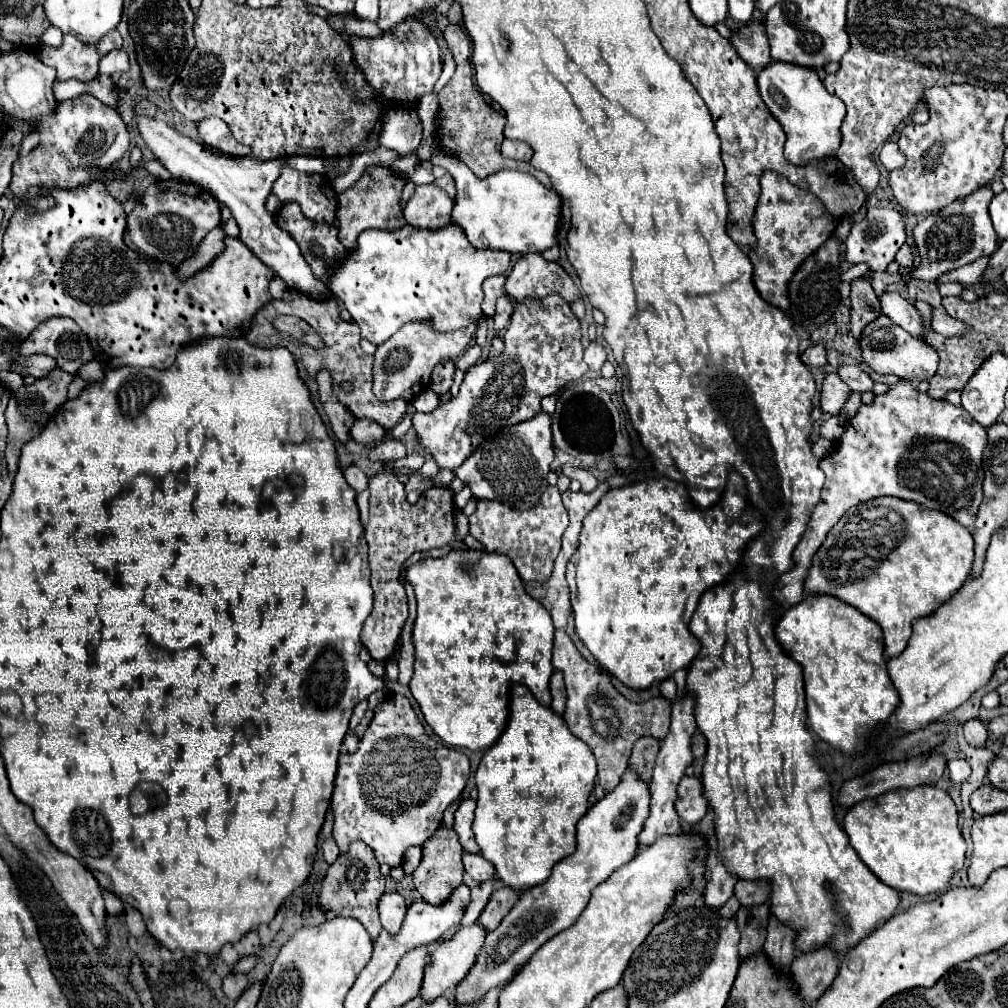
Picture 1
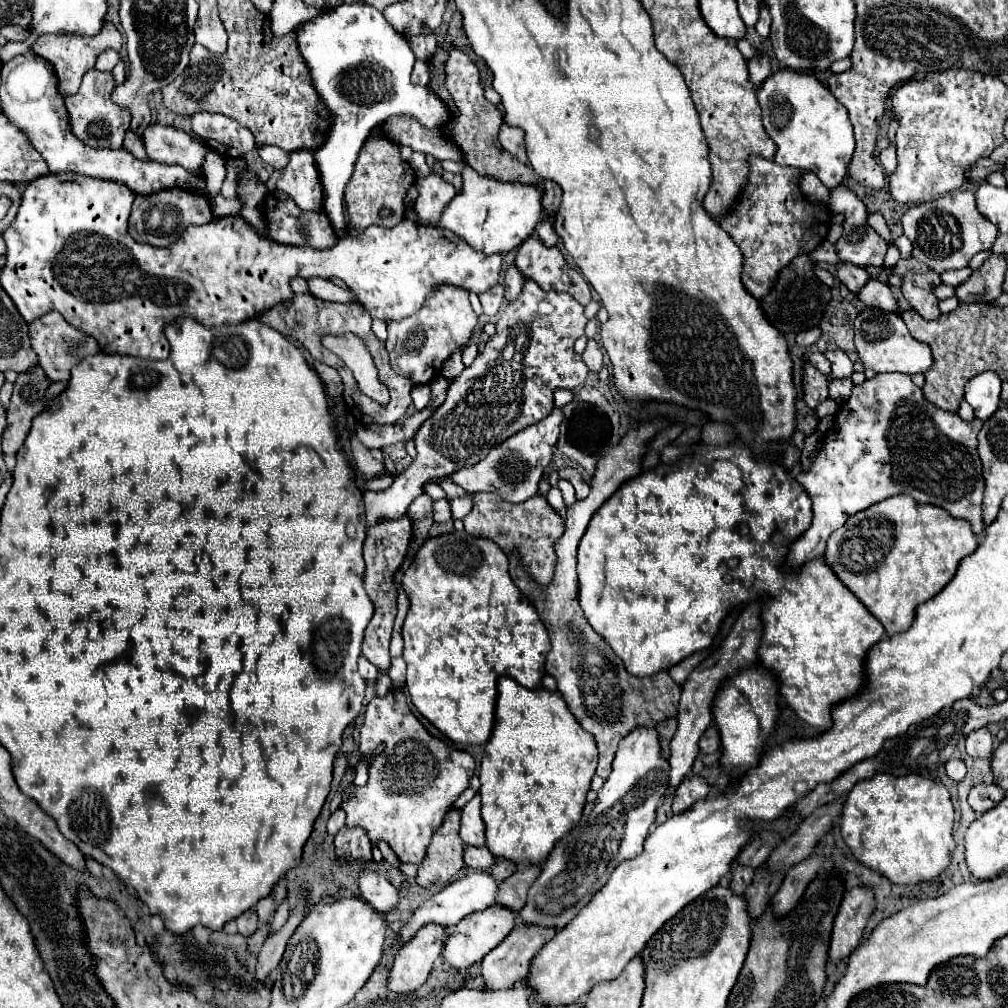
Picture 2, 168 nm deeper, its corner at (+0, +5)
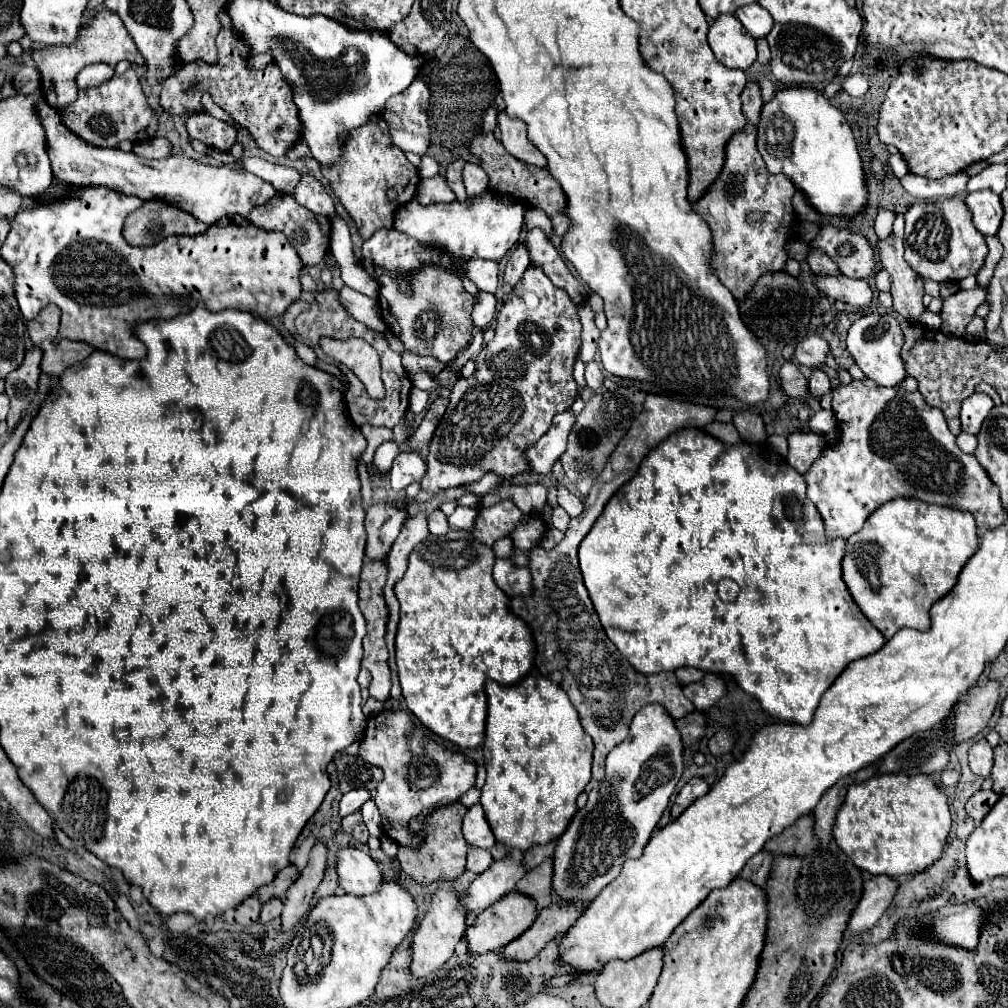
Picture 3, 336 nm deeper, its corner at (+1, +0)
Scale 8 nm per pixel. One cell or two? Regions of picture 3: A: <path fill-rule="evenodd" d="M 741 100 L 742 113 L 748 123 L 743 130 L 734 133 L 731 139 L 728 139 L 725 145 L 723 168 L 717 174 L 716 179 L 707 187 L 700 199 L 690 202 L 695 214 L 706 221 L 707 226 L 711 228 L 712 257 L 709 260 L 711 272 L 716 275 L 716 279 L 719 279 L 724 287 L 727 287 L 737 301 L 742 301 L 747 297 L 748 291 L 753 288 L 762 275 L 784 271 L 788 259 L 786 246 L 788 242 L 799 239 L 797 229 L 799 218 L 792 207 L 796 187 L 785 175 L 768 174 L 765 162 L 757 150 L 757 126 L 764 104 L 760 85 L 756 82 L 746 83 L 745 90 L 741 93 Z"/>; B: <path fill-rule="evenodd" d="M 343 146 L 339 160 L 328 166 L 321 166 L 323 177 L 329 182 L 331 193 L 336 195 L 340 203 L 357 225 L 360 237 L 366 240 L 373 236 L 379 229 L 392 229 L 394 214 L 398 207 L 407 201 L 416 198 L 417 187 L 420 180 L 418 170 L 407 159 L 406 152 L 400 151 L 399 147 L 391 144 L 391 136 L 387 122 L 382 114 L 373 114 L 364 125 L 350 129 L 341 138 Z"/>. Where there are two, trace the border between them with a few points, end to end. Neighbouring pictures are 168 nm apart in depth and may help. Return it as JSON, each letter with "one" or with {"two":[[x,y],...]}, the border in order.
{"A":"one","B":"one"}

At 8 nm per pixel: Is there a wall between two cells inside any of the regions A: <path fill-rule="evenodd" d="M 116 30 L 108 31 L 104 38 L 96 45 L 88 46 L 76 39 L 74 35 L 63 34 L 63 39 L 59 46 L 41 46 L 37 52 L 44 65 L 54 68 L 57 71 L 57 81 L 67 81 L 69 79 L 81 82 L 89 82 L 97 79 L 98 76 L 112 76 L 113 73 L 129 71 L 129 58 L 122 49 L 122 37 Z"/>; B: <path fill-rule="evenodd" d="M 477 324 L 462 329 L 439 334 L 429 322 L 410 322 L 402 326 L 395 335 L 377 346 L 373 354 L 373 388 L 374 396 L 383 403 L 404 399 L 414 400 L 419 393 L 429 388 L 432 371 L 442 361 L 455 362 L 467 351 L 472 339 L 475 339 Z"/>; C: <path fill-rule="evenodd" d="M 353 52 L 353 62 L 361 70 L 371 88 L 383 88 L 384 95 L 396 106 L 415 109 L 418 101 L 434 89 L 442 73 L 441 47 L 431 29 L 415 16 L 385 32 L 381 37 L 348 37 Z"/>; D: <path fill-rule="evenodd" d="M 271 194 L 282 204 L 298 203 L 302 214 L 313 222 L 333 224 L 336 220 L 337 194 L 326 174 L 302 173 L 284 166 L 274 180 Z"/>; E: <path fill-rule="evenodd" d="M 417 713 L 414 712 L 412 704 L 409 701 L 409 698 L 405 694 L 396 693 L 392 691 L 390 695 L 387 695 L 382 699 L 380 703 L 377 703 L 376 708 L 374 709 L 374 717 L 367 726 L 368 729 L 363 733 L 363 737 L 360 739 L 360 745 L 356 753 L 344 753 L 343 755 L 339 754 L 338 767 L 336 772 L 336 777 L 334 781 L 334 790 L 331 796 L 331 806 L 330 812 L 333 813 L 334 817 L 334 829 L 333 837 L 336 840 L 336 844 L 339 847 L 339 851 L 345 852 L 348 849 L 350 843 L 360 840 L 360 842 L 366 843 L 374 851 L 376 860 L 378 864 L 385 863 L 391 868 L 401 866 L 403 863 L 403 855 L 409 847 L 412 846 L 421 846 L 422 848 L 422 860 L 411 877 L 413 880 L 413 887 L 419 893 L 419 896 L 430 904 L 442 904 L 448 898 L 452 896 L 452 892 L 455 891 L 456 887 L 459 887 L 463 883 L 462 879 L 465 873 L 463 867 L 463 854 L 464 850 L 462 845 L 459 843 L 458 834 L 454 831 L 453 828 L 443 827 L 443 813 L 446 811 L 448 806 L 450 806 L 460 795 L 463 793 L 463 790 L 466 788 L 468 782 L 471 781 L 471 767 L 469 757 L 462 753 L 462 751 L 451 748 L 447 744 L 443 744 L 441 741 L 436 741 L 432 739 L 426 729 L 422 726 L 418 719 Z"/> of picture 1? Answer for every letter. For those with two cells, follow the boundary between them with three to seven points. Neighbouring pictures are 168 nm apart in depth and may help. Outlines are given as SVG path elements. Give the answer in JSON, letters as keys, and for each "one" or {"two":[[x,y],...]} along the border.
{"A":{"two":[[121,48],[117,47],[108,51],[98,61],[99,75]]},"B":"one","C":"one","D":"one","E":{"two":[[442,826],[432,835],[421,846]]}}

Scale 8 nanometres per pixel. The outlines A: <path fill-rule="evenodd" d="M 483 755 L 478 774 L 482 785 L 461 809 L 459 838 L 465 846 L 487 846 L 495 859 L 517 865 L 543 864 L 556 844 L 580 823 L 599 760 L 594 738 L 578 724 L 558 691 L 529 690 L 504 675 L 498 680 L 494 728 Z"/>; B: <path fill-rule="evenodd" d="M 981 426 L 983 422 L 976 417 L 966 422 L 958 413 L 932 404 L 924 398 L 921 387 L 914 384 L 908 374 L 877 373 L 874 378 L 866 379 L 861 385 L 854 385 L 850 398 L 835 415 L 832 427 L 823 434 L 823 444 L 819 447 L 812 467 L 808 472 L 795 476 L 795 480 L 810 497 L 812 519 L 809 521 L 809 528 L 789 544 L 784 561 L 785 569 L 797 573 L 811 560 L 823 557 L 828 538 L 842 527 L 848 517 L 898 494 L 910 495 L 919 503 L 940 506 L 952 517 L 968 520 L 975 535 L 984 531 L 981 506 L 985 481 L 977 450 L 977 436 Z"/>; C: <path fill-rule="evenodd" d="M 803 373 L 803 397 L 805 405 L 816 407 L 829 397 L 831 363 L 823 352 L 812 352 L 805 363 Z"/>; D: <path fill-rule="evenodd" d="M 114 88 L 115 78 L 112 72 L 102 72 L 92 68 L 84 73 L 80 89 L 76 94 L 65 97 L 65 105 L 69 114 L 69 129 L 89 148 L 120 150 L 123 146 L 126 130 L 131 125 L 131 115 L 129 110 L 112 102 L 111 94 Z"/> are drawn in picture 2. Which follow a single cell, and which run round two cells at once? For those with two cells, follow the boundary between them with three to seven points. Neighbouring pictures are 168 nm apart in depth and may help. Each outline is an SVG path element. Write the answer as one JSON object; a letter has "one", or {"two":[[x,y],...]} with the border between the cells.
{"A":{"two":[[478,792],[480,795],[481,820],[484,824],[485,845]]},"B":"one","C":{"two":[[806,362],[823,373],[830,375]]},"D":"one"}

